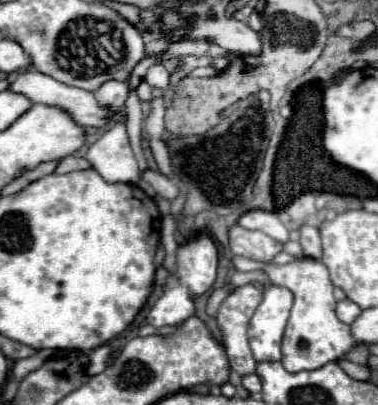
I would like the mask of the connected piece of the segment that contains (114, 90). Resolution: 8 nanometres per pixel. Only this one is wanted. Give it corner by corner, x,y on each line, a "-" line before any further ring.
109,81
95,91
95,99
101,107
107,107
109,111
121,111
123,105
125,105
127,93
129,93
129,89
127,89
125,83

